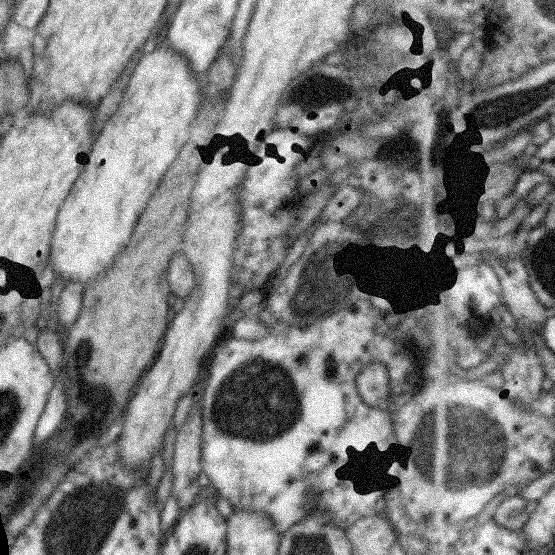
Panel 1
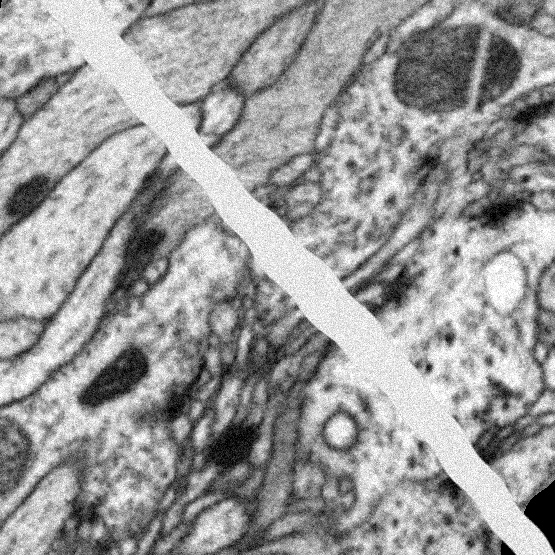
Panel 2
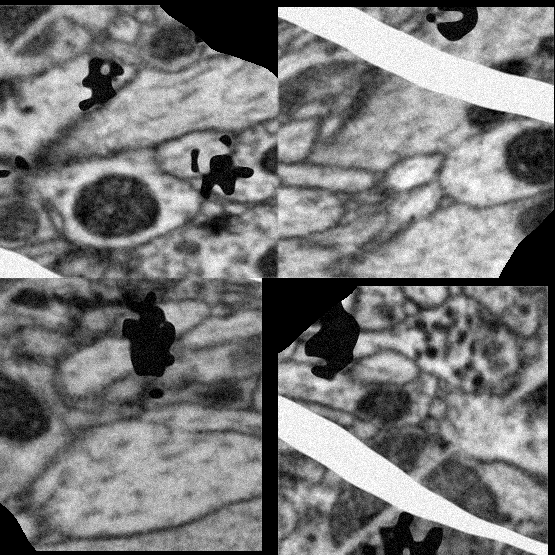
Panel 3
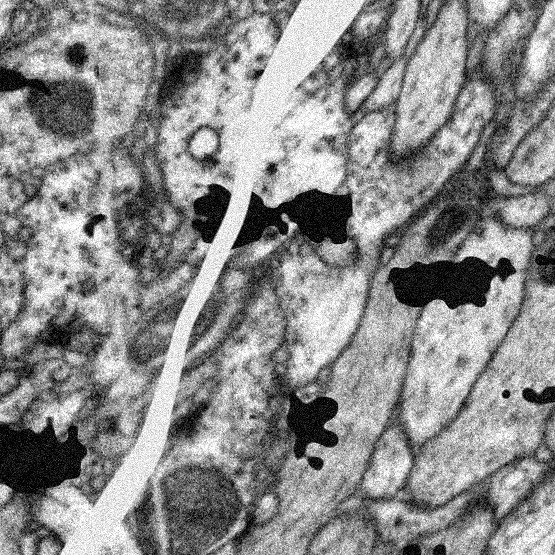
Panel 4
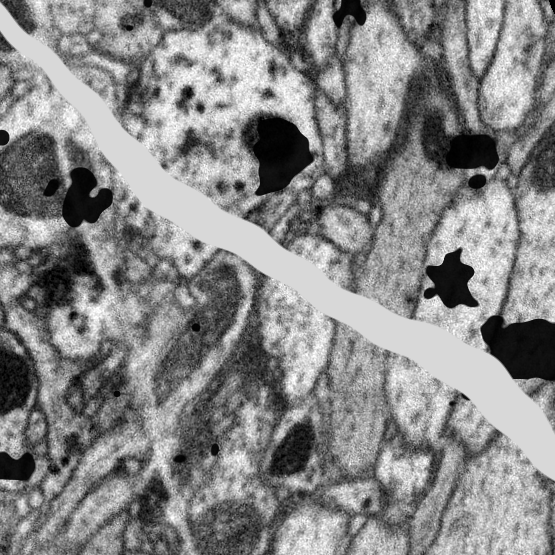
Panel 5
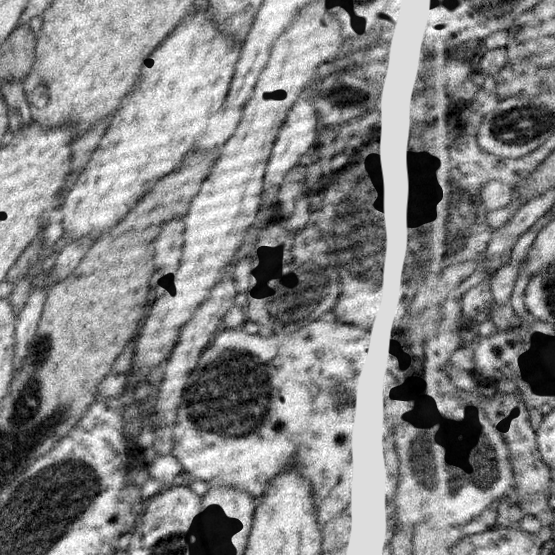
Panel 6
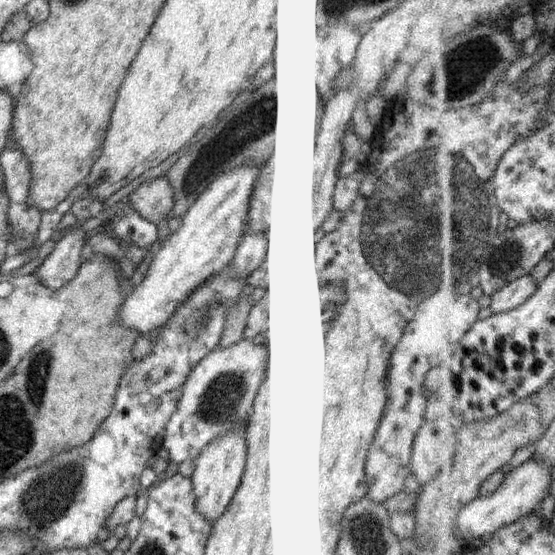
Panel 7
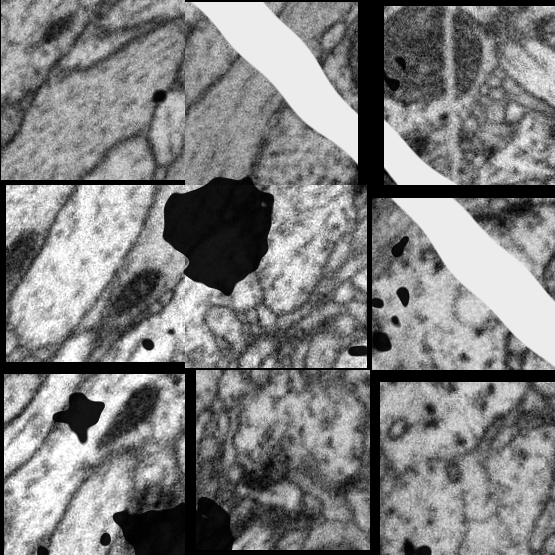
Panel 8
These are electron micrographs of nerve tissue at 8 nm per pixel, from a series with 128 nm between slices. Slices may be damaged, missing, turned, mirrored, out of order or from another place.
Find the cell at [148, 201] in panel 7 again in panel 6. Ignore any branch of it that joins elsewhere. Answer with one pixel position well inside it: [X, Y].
[169, 242]

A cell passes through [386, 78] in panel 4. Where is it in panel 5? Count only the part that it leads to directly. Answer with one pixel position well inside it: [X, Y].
[331, 79]

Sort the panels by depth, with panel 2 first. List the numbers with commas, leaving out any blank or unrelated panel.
2, 8, 4, 5, 1, 6, 3, 7

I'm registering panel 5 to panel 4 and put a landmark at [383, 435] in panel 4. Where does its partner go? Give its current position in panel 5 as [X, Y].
[393, 414]

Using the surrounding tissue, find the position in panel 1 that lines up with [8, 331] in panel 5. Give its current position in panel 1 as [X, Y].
[548, 304]

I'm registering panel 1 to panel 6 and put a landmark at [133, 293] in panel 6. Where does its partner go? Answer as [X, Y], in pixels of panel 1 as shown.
[149, 303]

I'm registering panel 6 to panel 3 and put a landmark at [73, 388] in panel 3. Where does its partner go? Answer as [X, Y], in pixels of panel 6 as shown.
[301, 67]

